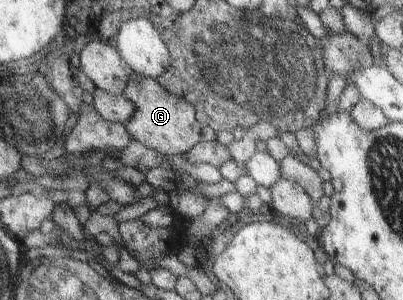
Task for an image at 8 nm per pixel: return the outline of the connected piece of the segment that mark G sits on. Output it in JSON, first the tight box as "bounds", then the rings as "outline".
{"bounds":[120,71,202,154],"outline":[[[130,71],[120,94],[134,104],[130,119],[123,123],[132,140],[156,150],[158,154],[185,154],[200,141],[202,125],[196,119],[193,105],[166,91],[155,79]]]}

